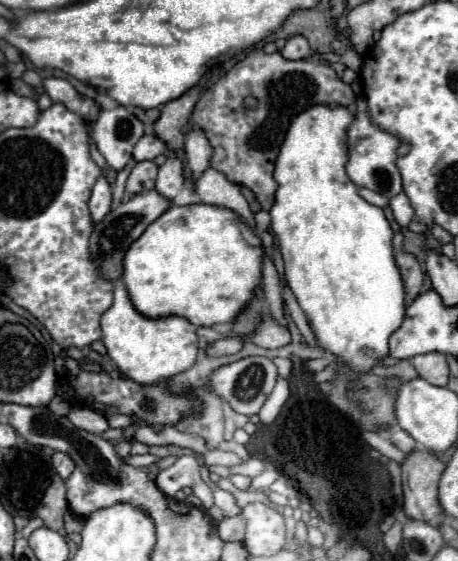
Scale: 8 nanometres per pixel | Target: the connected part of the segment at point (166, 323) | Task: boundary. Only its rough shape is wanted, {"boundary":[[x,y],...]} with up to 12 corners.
{"boundary":[[122,280],[102,316],[108,356],[138,384],[188,370],[196,328],[148,318]]}

